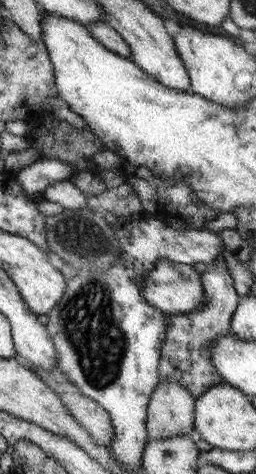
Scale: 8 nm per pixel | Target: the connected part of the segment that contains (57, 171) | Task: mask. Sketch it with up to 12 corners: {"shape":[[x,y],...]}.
{"shape":[[57,158],[37,160],[17,172],[24,196],[62,180],[73,168]]}

